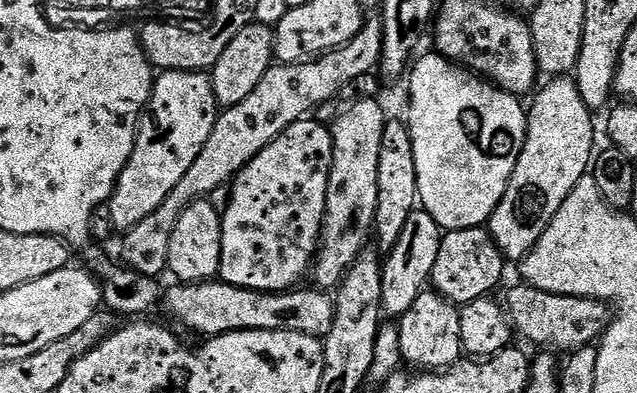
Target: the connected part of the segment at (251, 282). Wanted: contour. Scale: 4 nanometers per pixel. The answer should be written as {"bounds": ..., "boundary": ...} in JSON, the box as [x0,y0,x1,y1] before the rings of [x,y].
{"bounds":[219,120,333,294],"boundary":[[[304,120],[294,122],[289,128],[285,128],[285,132],[281,132],[281,136],[277,140],[273,140],[265,148],[261,148],[261,152],[257,152],[257,156],[253,156],[253,160],[249,160],[249,164],[243,167],[243,171],[236,174],[230,183],[231,199],[227,202],[227,207],[222,207],[221,217],[223,219],[223,227],[221,228],[221,264],[219,265],[219,278],[228,282],[230,286],[243,288],[245,290],[256,290],[259,294],[282,294],[292,288],[298,287],[303,277],[308,277],[309,271],[312,269],[315,255],[319,249],[319,233],[323,230],[323,217],[325,216],[325,196],[329,188],[329,172],[333,164],[333,140],[331,139],[330,129],[319,122],[311,122],[315,120]]]}

